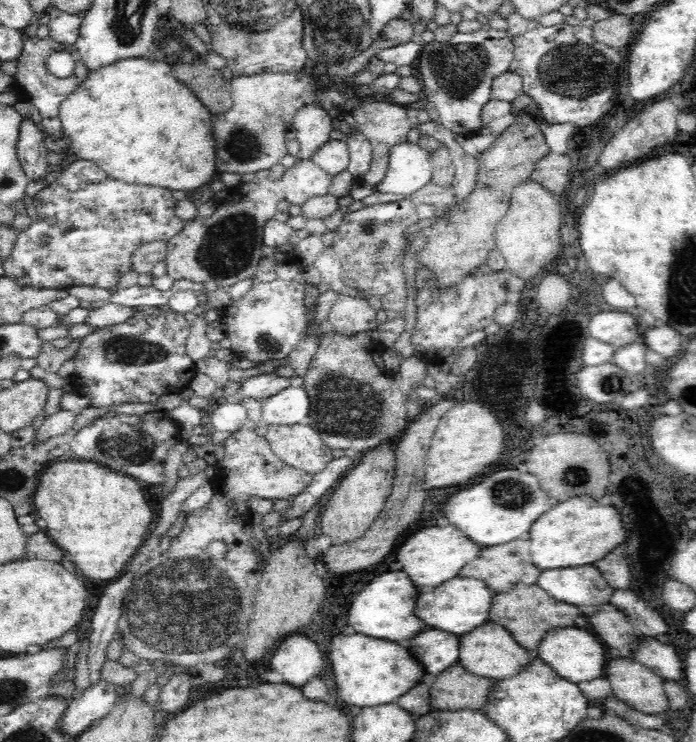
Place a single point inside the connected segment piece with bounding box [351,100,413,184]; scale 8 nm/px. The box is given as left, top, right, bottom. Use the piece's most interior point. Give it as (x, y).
(385, 124)

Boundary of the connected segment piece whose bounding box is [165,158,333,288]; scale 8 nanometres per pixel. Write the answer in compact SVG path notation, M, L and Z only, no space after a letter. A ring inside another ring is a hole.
M300 158L292 168L285 170L280 180L270 180L261 174L257 182L249 182L243 189L240 185L231 189L229 200L221 202L212 216L199 215L184 221L184 228L168 240L165 274L174 281L192 280L199 287L206 282L209 286L226 288L253 278L263 257L264 224L274 219L276 204L287 200L301 207L310 198L328 194L332 178L312 161Z

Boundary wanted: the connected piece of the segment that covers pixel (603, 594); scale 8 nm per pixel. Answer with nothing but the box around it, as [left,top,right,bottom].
[536,565,615,606]

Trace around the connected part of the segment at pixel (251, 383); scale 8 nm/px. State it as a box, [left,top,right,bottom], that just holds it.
[238,372,291,399]

